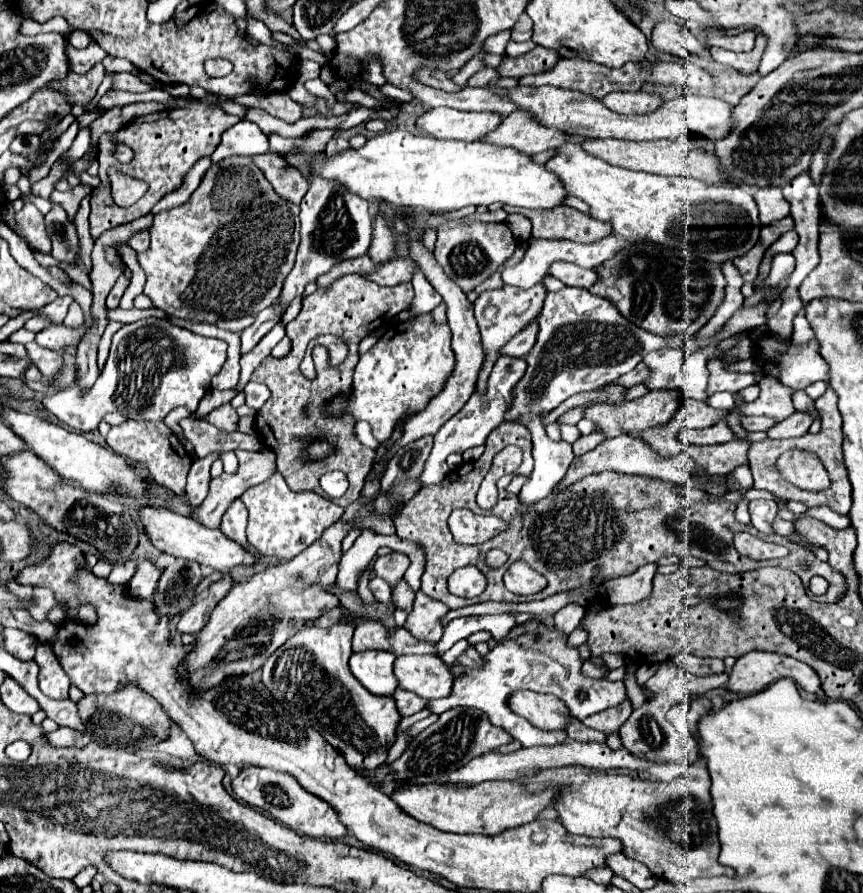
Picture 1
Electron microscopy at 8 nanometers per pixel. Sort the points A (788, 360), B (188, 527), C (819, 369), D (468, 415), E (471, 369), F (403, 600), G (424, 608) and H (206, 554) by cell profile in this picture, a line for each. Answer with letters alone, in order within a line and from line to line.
A C
B H
D
E
F
G

